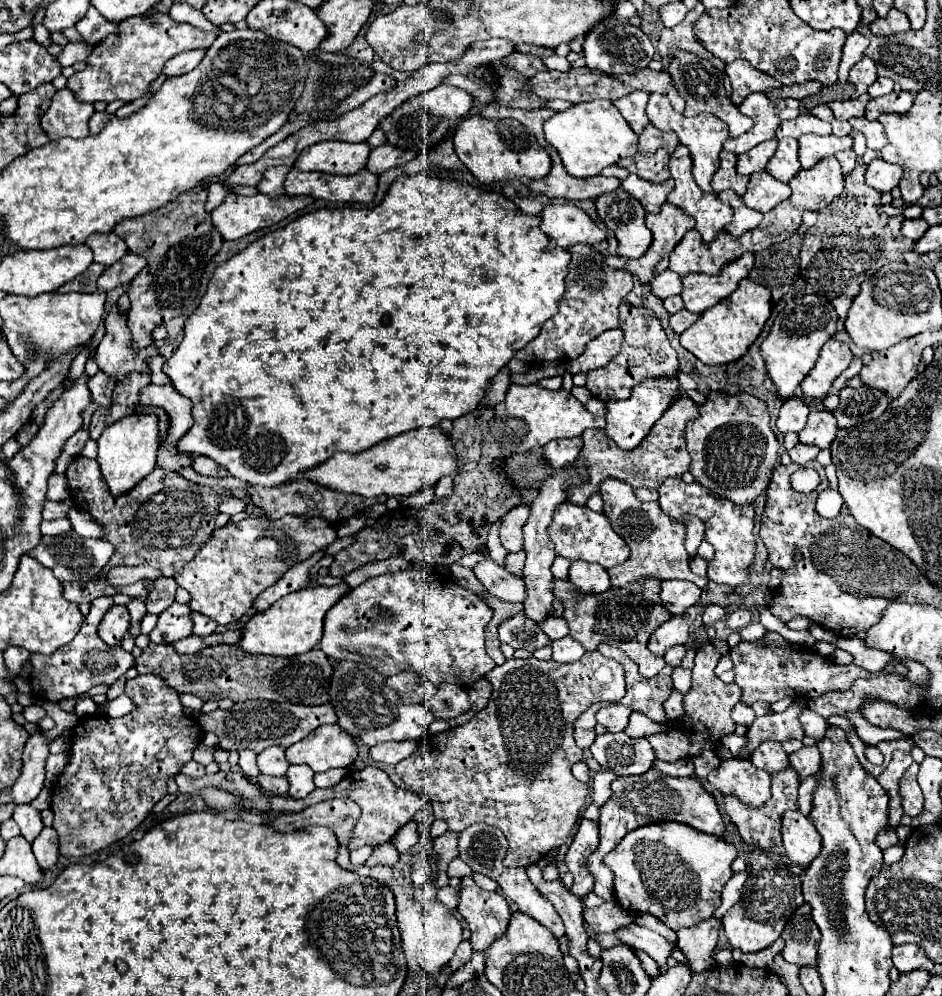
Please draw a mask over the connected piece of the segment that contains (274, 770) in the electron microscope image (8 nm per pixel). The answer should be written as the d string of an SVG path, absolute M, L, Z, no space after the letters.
M270 746L266 748L266 752L258 754L258 768L262 774L268 776L284 776L288 770L288 760L284 756L284 748L278 746Z

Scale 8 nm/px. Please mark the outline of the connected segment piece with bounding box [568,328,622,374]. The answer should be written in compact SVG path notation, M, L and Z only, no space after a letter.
M612 328L608 332L602 332L592 342L588 342L582 356L568 362L568 372L572 372L572 374L590 372L594 368L608 364L608 360L612 360L620 352L620 344L622 344L622 330L620 328Z

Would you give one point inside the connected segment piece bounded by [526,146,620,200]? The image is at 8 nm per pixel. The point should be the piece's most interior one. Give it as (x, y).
(558, 184)

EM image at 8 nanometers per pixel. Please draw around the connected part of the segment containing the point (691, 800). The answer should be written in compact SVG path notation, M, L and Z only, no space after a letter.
M654 770L640 774L640 776L624 776L616 778L612 782L612 798L600 808L600 846L598 850L588 858L588 868L594 874L594 894L600 896L604 902L614 900L612 896L612 872L602 864L602 856L612 852L620 840L632 832L634 828L640 828L644 824L652 822L666 822L666 820L676 820L684 822L696 830L702 830L706 834L722 836L724 832L724 820L718 812L718 806L714 798L702 788L698 778L670 778L662 776Z

